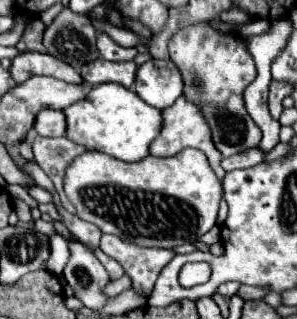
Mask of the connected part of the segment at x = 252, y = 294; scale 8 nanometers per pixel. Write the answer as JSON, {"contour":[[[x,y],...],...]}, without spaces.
{"contour":[[[241,286],[237,290],[237,296],[247,302],[247,300],[261,300],[265,294],[259,288],[253,288],[253,286]]]}

